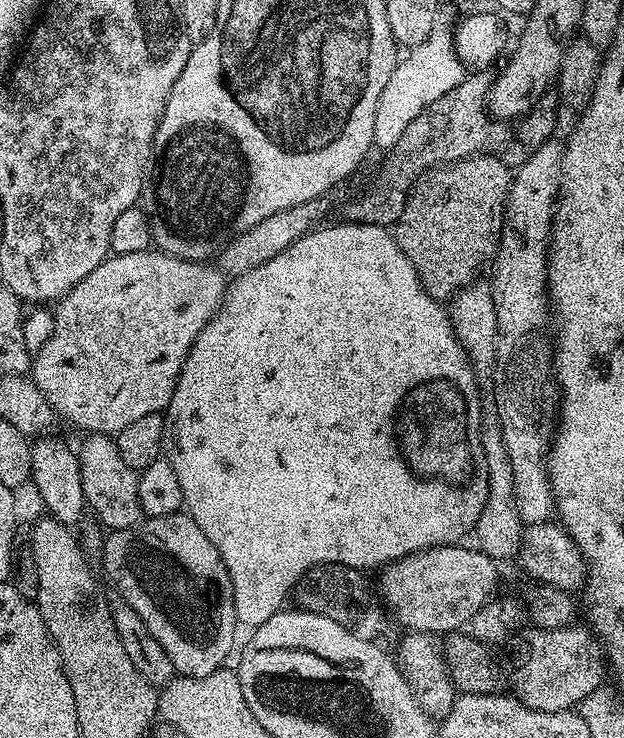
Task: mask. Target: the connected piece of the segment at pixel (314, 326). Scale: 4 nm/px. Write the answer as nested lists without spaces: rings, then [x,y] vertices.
[[[351,222],[329,223],[321,226],[314,232],[308,232],[298,242],[286,246],[282,254],[274,254],[270,262],[262,266],[254,266],[246,272],[239,273],[236,280],[227,285],[224,302],[220,305],[216,316],[198,334],[198,338],[192,343],[192,349],[184,359],[184,365],[180,368],[180,377],[174,386],[174,394],[170,398],[166,409],[166,424],[170,429],[170,459],[174,466],[174,474],[178,474],[178,482],[182,485],[184,495],[184,508],[192,521],[200,527],[202,534],[214,542],[214,550],[222,558],[226,570],[230,574],[232,593],[234,594],[234,610],[236,611],[237,625],[246,626],[251,630],[262,626],[266,618],[274,618],[274,614],[285,607],[284,599],[293,595],[296,584],[314,566],[319,564],[341,564],[361,570],[379,570],[386,564],[393,564],[395,560],[406,558],[415,552],[421,552],[424,548],[441,548],[443,544],[454,544],[463,541],[464,535],[471,533],[476,527],[482,510],[488,501],[488,462],[486,459],[486,447],[480,437],[480,388],[476,378],[476,372],[468,360],[468,353],[458,342],[456,332],[452,329],[451,319],[445,305],[436,300],[422,286],[414,266],[410,266],[410,260],[398,246],[395,235],[387,227],[379,224],[353,224]]]

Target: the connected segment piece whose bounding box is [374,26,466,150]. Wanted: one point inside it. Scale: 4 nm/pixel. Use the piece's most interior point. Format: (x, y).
(431, 69)

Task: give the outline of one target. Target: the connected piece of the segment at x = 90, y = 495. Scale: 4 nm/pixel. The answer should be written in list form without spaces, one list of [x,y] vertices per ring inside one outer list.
[[[88,434],[83,438],[85,440],[78,444],[78,455],[85,505],[105,529],[135,528],[142,519],[138,502],[137,469],[122,462],[122,454],[118,454],[118,446],[111,435]]]

